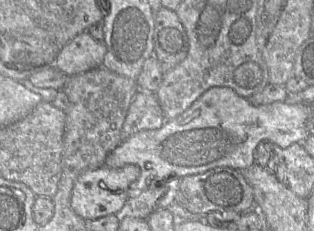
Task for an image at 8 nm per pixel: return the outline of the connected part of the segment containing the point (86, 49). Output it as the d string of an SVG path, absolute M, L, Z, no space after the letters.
M87 31L77 35L59 51L53 67L68 77L85 73L102 66L106 55L106 45L104 41L94 39Z

